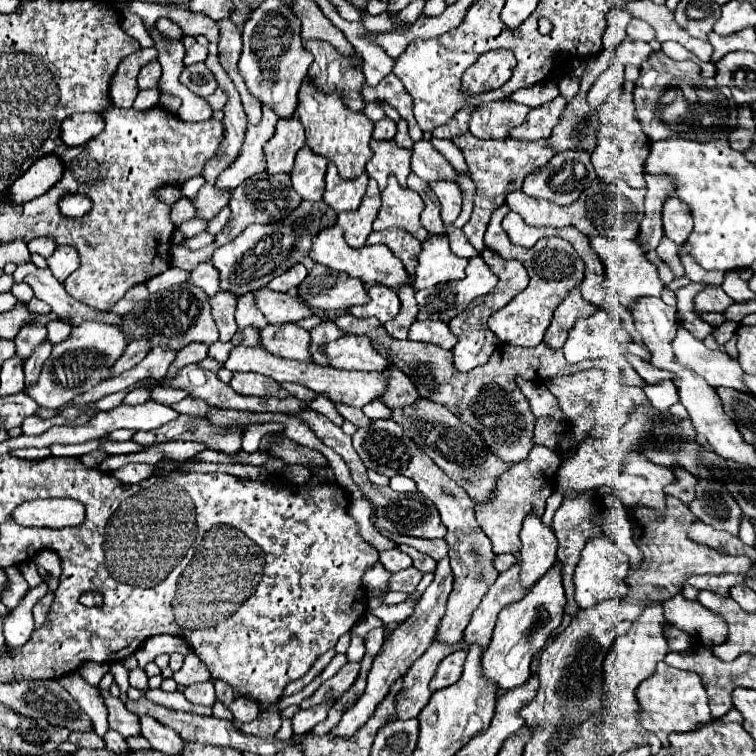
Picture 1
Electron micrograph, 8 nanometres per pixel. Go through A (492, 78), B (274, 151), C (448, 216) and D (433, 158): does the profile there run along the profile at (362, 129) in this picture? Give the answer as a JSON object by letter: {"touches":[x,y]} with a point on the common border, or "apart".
{"A":"apart","B":{"touches":[302,125]},"C":"apart","D":"apart"}

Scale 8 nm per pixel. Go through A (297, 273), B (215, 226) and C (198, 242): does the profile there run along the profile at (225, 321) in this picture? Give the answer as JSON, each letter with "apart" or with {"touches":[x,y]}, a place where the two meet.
{"A":"apart","B":"apart","C":"apart"}

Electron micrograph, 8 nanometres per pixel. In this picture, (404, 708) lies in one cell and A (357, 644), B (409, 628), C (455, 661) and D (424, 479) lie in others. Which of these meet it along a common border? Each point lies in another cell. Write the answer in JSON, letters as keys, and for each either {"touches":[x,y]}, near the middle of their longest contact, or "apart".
{"A":"apart","B":{"touches":[419,656]},"C":{"touches":[439,663]},"D":{"touches":[447,642]}}

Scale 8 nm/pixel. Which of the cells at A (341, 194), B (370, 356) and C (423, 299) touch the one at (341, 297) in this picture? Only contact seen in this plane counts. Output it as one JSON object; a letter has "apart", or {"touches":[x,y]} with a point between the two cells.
{"A":"apart","B":"apart","C":"apart"}

